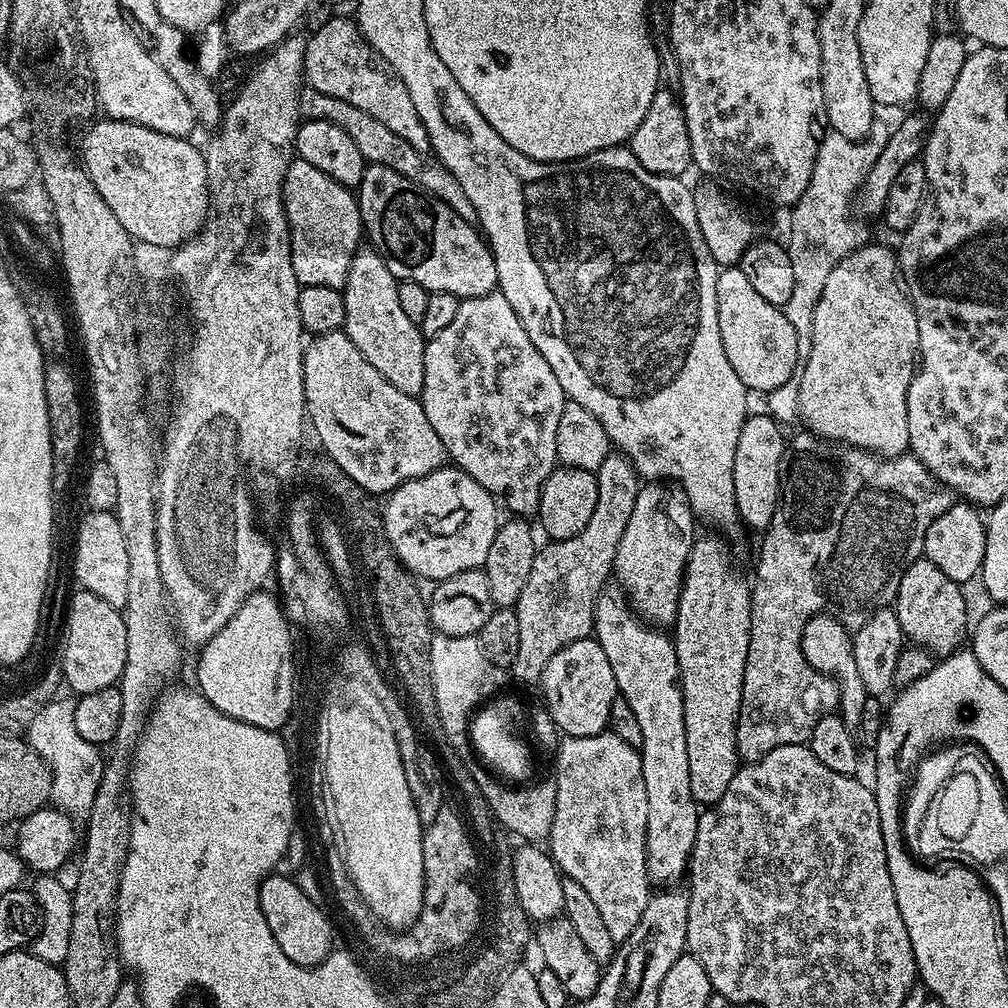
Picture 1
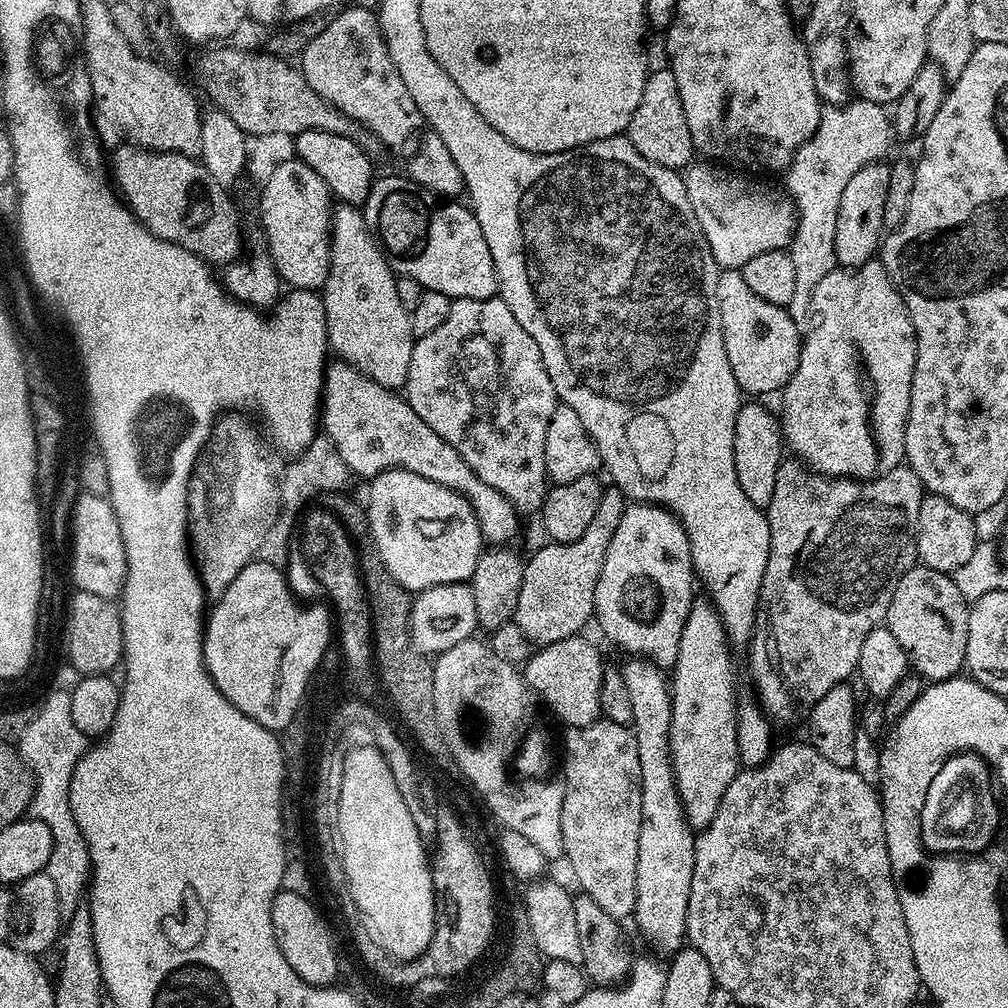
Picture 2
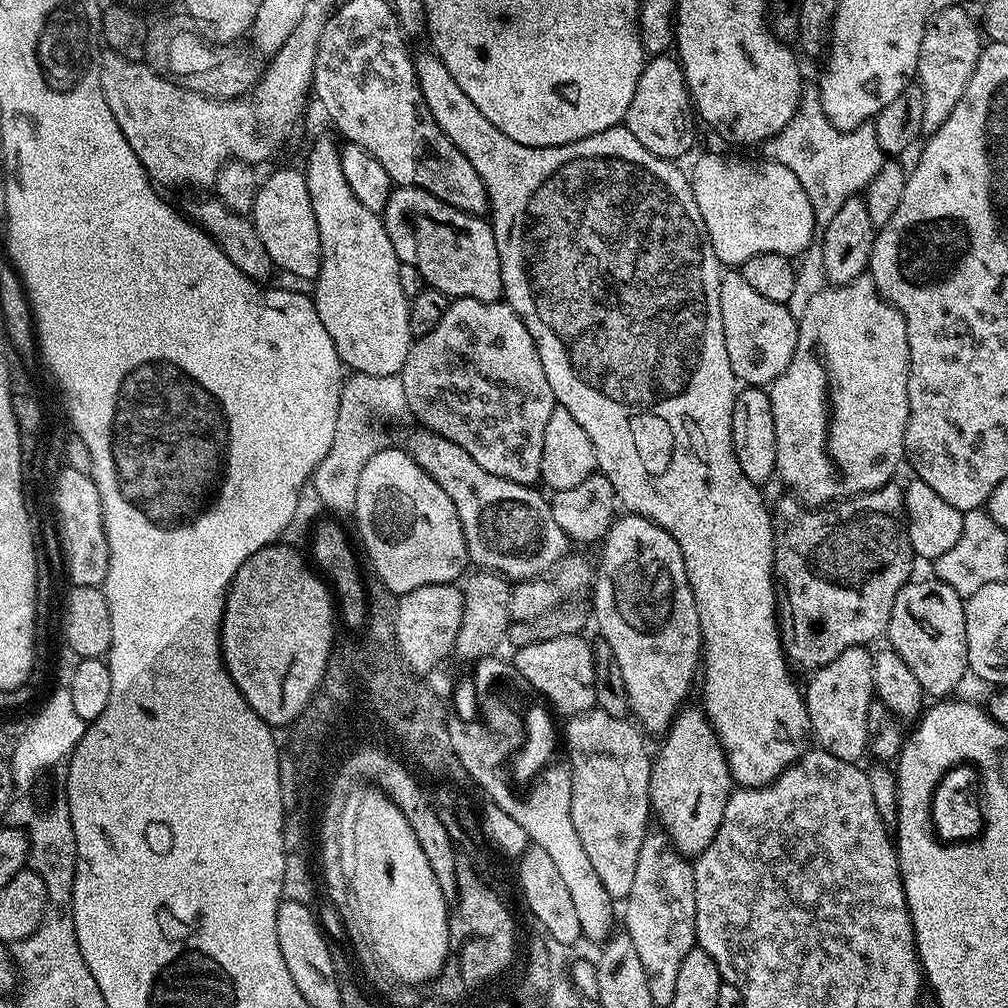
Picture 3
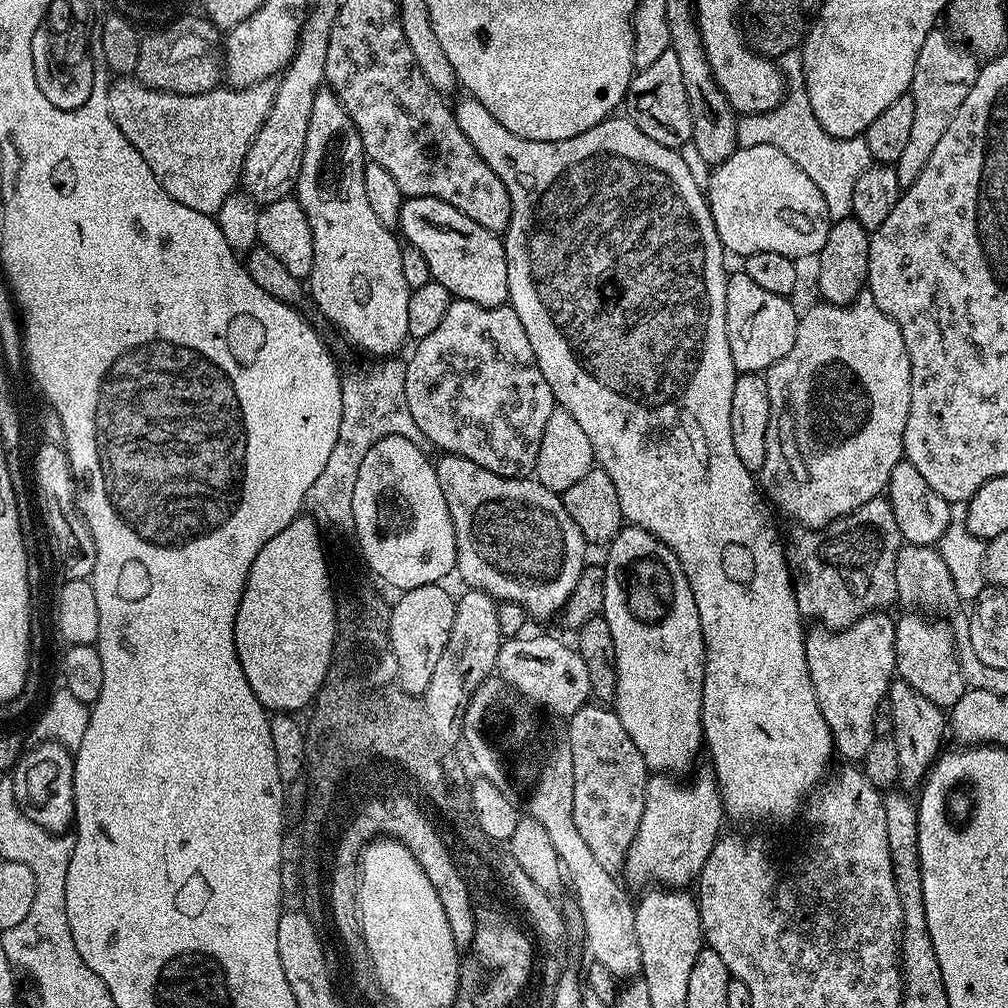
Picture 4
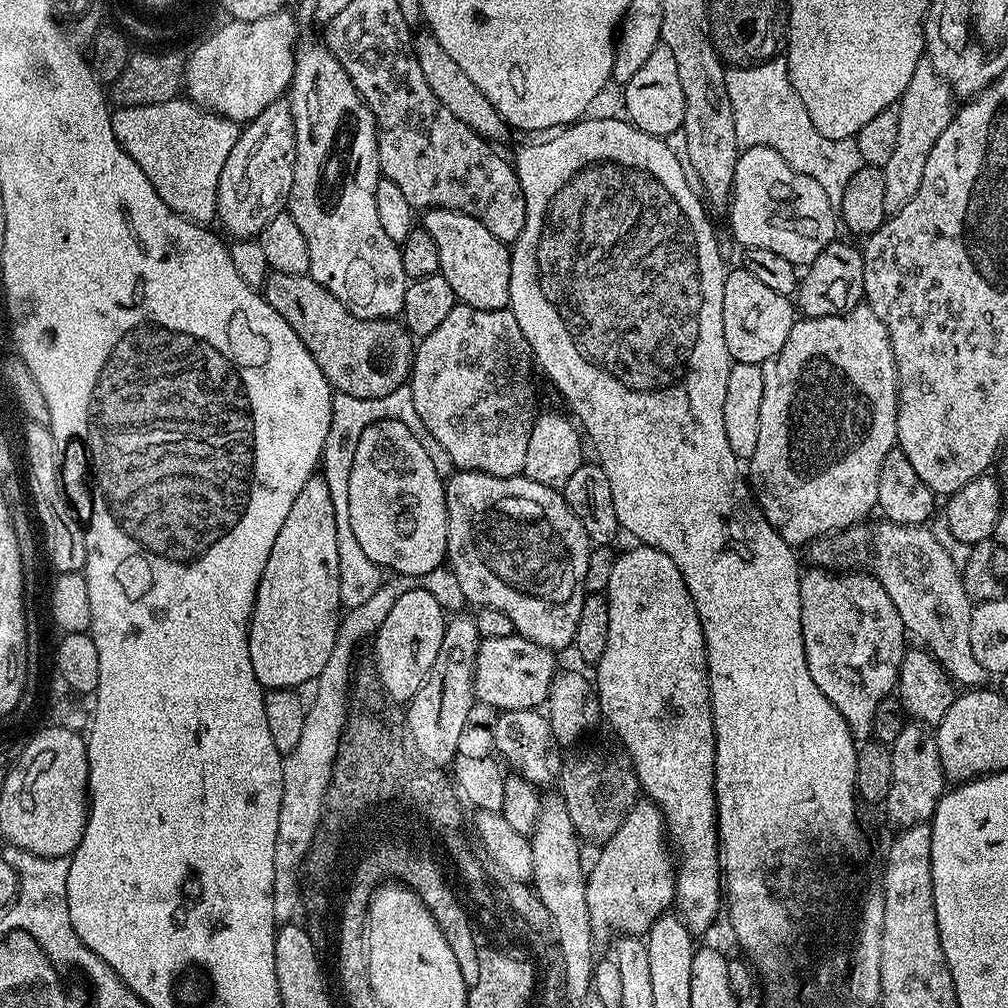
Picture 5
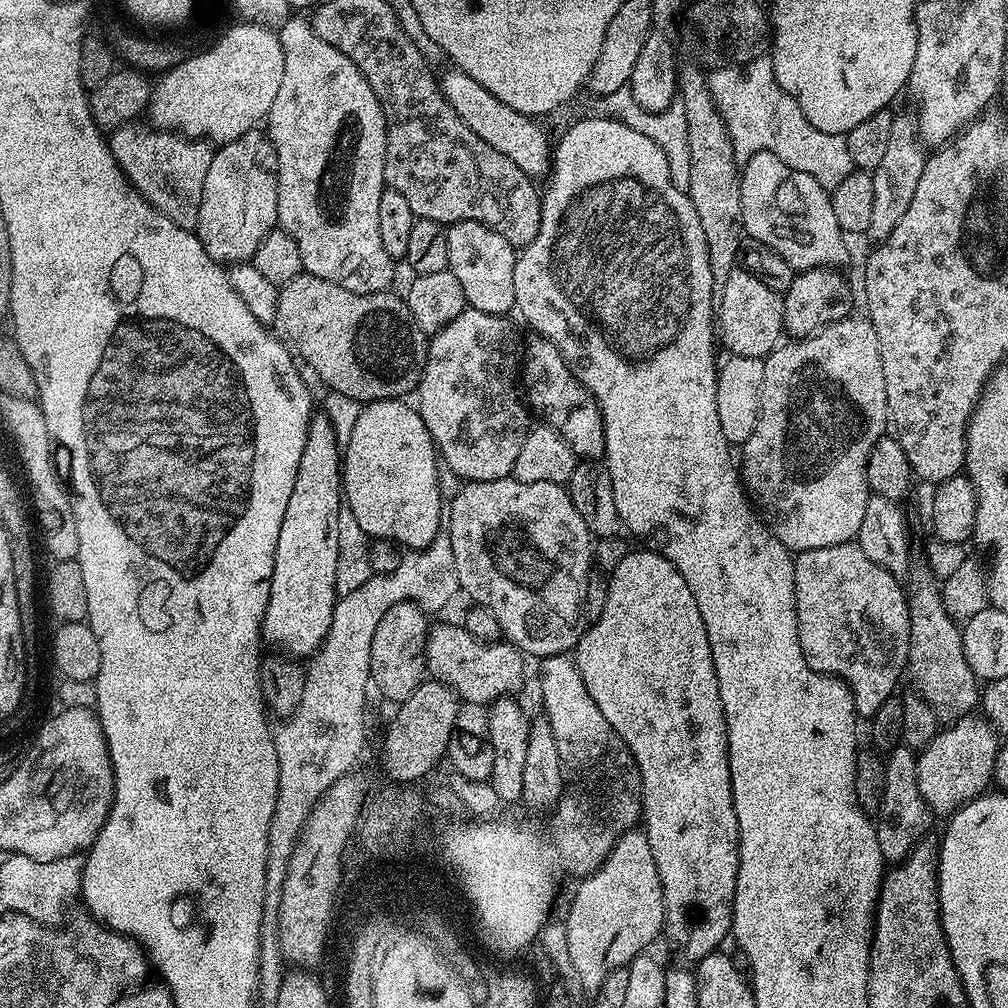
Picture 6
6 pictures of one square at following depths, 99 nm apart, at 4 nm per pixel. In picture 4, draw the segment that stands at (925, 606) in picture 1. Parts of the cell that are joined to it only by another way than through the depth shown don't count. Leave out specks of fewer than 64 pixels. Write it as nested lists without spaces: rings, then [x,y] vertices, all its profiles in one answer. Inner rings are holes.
[[[920,610],[905,611],[904,617],[896,620],[896,676],[905,680],[922,698],[928,698],[938,707],[950,710],[962,698],[966,687],[959,670],[957,645],[954,643],[953,629],[943,624],[943,619],[933,618]],[[936,619],[936,620],[931,620]]]

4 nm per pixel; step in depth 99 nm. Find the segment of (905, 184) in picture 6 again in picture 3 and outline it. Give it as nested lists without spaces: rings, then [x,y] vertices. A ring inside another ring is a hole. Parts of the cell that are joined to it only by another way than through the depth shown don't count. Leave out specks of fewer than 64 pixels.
[[[957,6],[942,10],[933,16],[922,38],[922,50],[918,50],[918,66],[915,79],[922,90],[922,133],[931,134],[950,118],[950,110],[958,106],[958,98],[966,90],[976,69],[982,47],[982,32],[976,24]]]

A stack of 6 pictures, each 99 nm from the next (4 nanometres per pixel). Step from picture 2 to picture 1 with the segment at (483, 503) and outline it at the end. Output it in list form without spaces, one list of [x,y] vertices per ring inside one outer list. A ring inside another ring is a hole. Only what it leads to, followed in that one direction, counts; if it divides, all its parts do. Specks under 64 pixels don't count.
[[[324,330],[316,335],[320,336],[313,340],[311,337],[304,350],[304,407],[311,431],[312,428],[316,431],[315,439],[318,444],[320,439],[324,447],[323,455],[342,466],[358,486],[373,494],[393,492],[398,485],[415,476],[425,476],[445,467],[442,438],[438,438],[438,434],[434,434],[434,426],[426,422],[426,410],[419,399],[402,394],[402,390],[382,378],[382,374],[362,358],[362,350],[358,350],[342,330]]]

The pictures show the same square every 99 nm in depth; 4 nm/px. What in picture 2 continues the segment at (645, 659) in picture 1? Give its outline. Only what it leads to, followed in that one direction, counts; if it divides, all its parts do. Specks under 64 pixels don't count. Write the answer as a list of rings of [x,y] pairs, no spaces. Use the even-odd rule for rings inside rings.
[[[628,658],[622,664],[626,690],[630,690],[630,707],[634,710],[631,729],[638,742],[638,766],[642,766],[642,830],[638,830],[638,882],[636,883],[636,910],[634,921],[640,927],[644,940],[653,948],[653,953],[668,958],[686,944],[688,931],[688,903],[690,882],[694,878],[694,850],[696,836],[684,816],[684,807],[676,789],[676,779],[670,758],[670,714],[672,694],[670,680],[662,669],[643,658]]]

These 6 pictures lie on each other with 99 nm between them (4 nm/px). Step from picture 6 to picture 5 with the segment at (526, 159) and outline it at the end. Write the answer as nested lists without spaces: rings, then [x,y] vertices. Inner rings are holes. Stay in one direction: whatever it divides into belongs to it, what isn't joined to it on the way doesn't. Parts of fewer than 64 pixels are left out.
[[[427,30],[417,31],[412,45],[418,58],[418,66],[422,66],[422,75],[430,85],[430,90],[434,90],[438,102],[442,102],[442,106],[446,106],[446,110],[450,110],[450,114],[454,114],[454,118],[458,118],[458,122],[466,122],[466,126],[470,126],[470,130],[474,130],[489,142],[504,140],[510,135],[507,120],[500,117],[500,112],[494,110],[490,98],[486,98],[486,94],[482,94],[482,90],[478,90],[478,86],[474,86],[474,82],[470,82],[470,77],[462,74],[458,62],[454,62],[454,58],[450,58],[450,54],[446,54],[446,50],[442,50],[438,38],[434,38]]]

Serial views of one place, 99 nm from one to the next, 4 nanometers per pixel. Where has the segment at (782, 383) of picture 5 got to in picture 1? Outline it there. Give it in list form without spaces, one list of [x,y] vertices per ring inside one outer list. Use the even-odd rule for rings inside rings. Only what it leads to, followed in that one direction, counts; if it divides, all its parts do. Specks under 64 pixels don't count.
[[[869,242],[853,250],[849,256],[842,258],[842,262],[838,262],[838,266],[834,266],[834,270],[830,270],[830,278],[826,278],[826,290],[822,290],[822,298],[814,310],[814,322],[812,323],[812,335],[810,337],[811,344],[812,349],[809,352],[807,349],[806,359],[803,361],[802,371],[798,376],[800,382],[800,389],[798,390],[799,419],[804,420],[803,427],[814,436],[823,436],[825,440],[834,440],[842,444],[852,444],[856,448],[867,448],[869,452],[882,456],[905,455],[909,451],[906,394],[910,390],[910,382],[918,368],[920,343],[918,342],[916,311],[902,283],[900,261],[893,249],[891,252],[884,244]]]

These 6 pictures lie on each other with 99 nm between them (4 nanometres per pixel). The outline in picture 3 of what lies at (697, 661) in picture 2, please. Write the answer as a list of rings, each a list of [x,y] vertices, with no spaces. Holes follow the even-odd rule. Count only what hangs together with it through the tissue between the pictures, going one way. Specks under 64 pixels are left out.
[[[681,707],[672,720],[672,727],[663,737],[660,753],[655,753],[650,770],[651,815],[665,836],[682,855],[695,858],[714,842],[726,802],[734,790],[734,781],[720,739],[708,721],[703,707]]]

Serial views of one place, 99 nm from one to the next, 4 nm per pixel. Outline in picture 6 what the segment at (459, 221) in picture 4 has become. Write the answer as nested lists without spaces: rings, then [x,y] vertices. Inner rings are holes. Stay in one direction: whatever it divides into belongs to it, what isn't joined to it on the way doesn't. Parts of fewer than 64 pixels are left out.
[[[463,220],[457,224],[447,225],[447,229],[446,247],[450,254],[448,271],[452,272],[454,278],[458,278],[458,283],[462,285],[465,305],[474,310],[482,310],[482,314],[508,316],[516,308],[514,266],[518,255],[517,249],[510,242],[506,242],[506,238],[502,238],[502,234],[498,234],[492,228],[486,227],[482,222]]]

